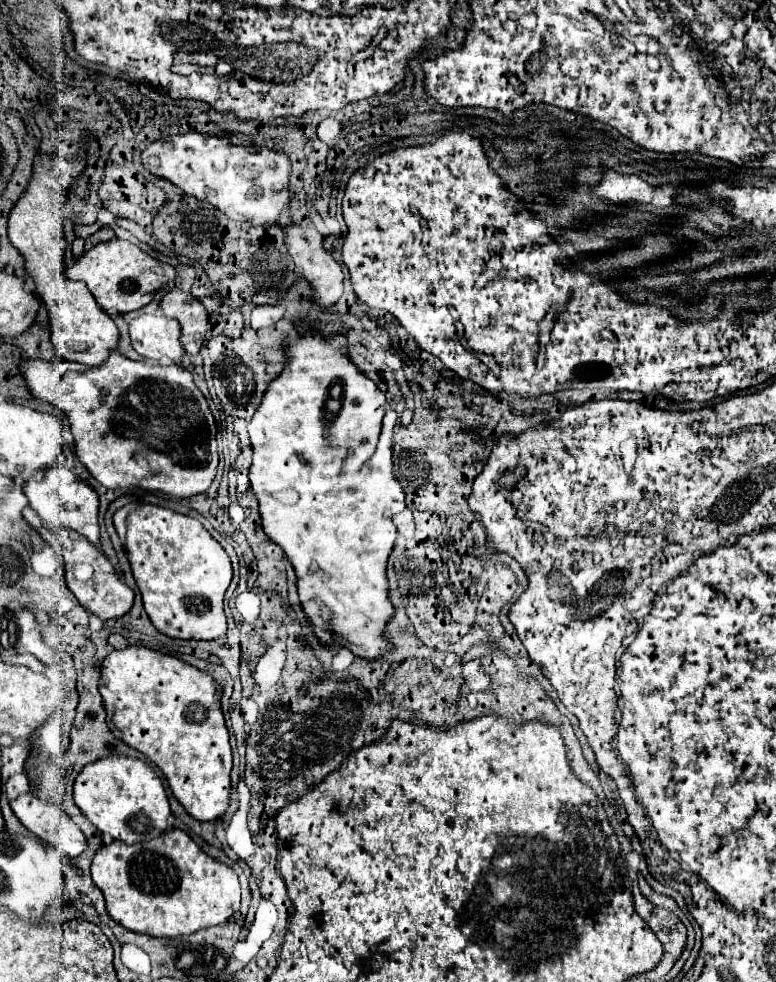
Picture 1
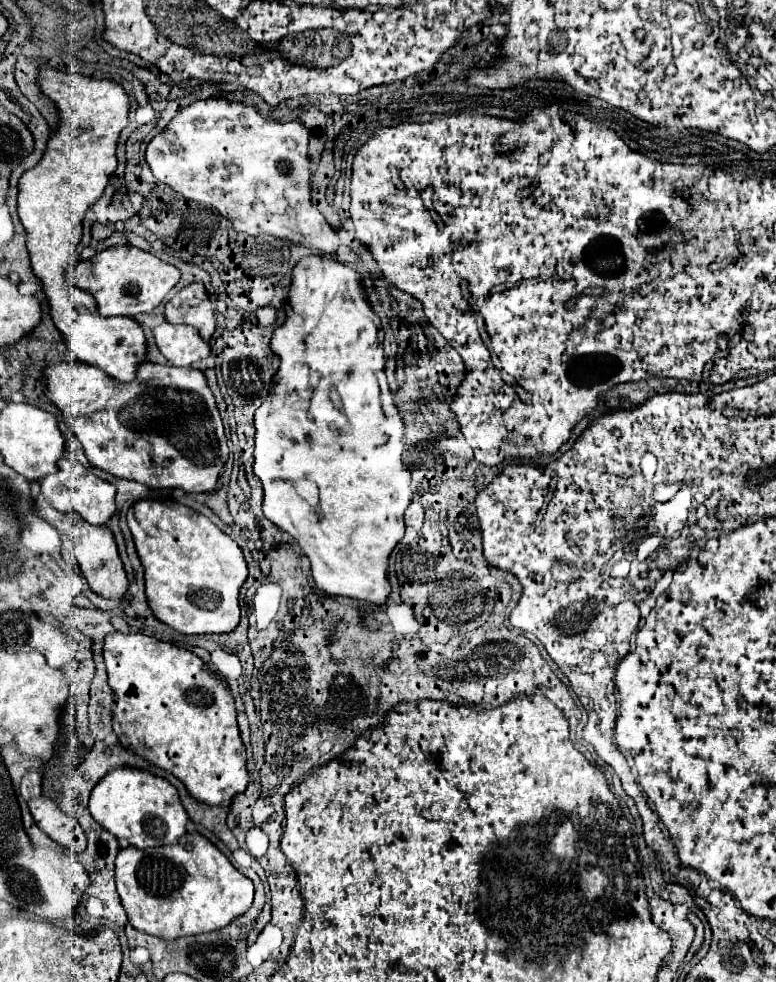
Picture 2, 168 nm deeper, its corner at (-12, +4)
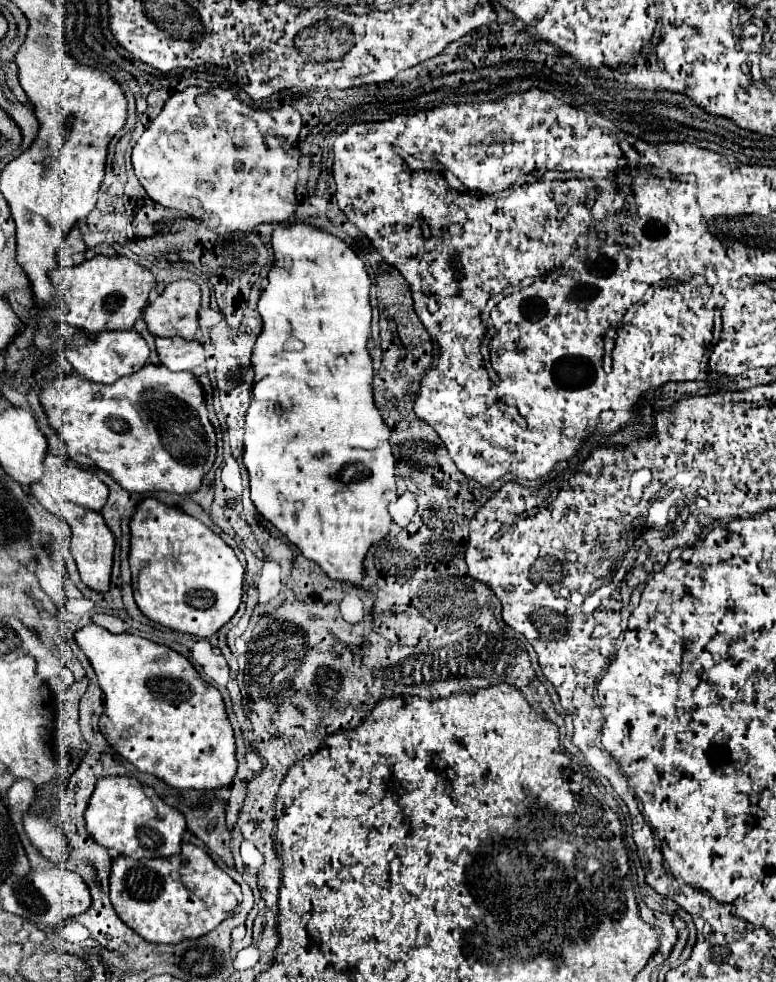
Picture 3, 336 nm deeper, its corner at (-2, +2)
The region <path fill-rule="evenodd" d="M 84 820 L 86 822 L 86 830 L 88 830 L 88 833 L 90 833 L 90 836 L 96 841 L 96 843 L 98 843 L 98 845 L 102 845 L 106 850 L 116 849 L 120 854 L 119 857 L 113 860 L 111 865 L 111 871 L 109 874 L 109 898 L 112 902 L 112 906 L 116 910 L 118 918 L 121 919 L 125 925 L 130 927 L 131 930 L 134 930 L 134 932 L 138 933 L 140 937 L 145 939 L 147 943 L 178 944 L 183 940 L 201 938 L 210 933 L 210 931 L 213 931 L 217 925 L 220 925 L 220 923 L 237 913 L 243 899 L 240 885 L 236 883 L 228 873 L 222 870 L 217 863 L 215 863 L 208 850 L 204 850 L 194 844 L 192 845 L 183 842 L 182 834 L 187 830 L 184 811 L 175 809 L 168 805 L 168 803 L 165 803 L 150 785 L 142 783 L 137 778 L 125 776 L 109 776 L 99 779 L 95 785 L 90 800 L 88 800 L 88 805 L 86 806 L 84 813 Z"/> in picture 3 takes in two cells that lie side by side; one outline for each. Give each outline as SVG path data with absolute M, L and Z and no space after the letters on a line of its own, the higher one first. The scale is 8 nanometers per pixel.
M109 776L99 779L84 813L86 830L98 845L116 849L120 856L132 859L177 856L181 852L182 834L187 830L184 811L175 809L157 795L155 789L137 778Z
M181 842L177 856L115 858L109 874L109 898L118 918L147 943L178 944L207 935L237 913L243 899L240 885L211 857L208 850Z

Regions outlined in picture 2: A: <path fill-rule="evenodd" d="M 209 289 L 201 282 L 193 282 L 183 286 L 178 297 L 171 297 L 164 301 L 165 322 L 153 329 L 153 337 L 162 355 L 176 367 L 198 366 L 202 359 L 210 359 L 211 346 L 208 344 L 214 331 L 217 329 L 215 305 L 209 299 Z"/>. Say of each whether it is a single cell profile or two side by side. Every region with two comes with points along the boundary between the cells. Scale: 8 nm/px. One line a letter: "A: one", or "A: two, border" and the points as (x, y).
A: two, border (165, 322), (167, 321), (171, 324), (190, 324), (197, 330), (199, 336), (207, 342)

